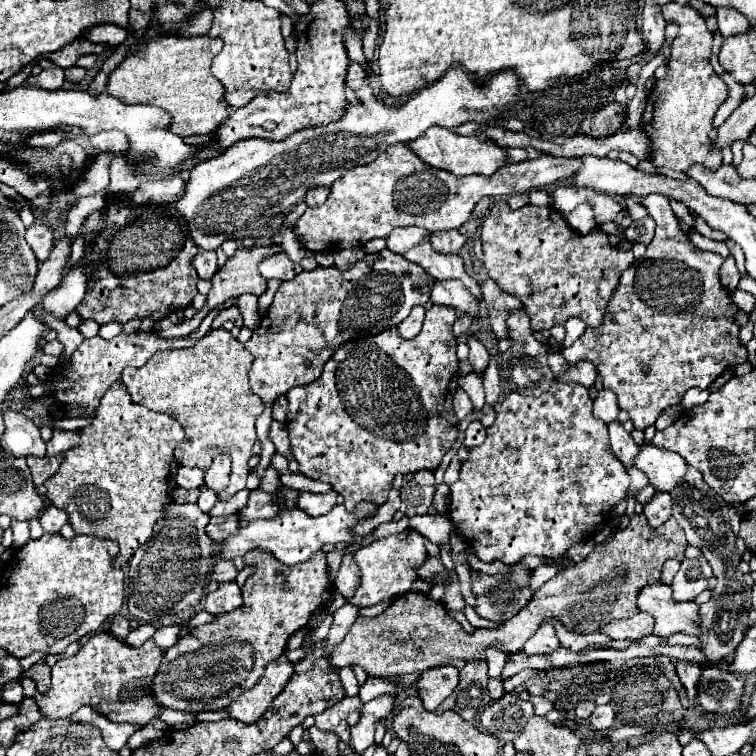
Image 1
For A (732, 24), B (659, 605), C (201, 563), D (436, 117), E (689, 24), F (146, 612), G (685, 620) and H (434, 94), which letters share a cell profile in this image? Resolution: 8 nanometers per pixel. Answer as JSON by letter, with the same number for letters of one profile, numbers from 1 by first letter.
{"A":1,"B":2,"C":3,"D":4,"E":5,"F":3,"G":2,"H":4}

